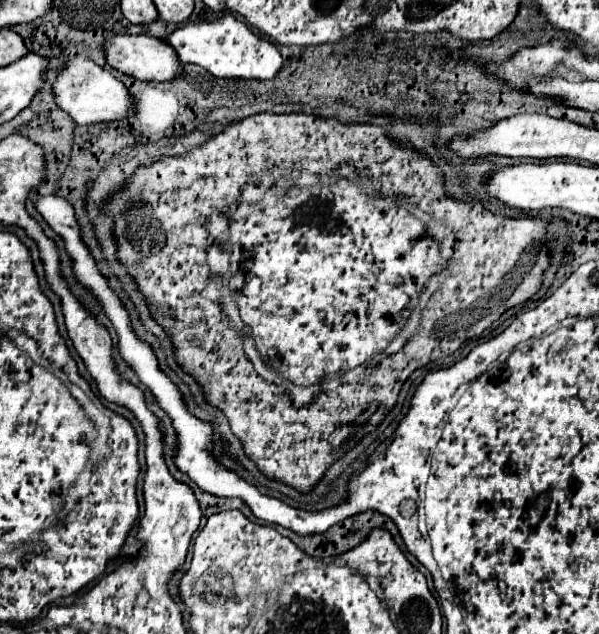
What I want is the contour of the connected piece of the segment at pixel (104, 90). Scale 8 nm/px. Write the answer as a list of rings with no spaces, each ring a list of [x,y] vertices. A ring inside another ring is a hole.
[[[74,57],[72,61],[68,61],[52,89],[58,107],[62,107],[78,125],[112,123],[126,119],[136,111],[136,99],[132,97],[128,87],[114,73],[84,57]]]

